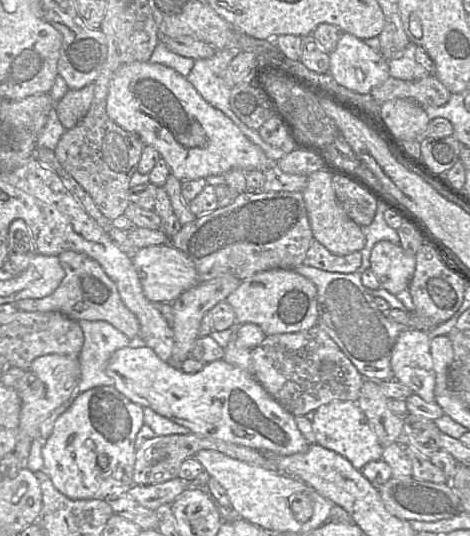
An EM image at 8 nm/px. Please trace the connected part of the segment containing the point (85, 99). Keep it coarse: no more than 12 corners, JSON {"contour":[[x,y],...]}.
{"contour":[[94,83],[72,90],[55,103],[64,128],[87,113]]}

